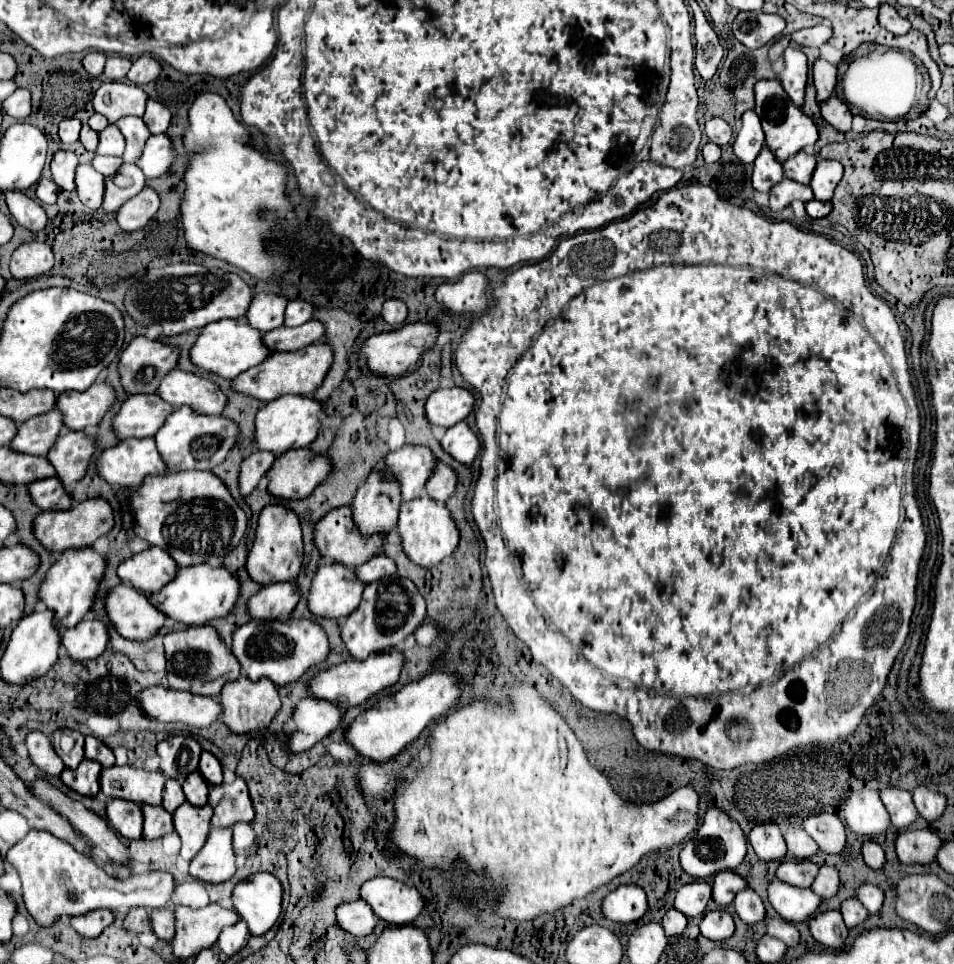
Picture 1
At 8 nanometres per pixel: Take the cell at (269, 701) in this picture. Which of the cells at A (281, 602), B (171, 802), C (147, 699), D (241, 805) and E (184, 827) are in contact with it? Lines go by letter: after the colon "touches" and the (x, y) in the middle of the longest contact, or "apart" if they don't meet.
A: apart
B: apart
C: touches (220, 709)
D: apart
E: apart

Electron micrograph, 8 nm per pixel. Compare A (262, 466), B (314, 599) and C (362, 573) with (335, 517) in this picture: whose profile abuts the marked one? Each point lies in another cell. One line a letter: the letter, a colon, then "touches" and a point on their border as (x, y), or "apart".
A: apart
B: touches (339, 562)
C: touches (365, 561)

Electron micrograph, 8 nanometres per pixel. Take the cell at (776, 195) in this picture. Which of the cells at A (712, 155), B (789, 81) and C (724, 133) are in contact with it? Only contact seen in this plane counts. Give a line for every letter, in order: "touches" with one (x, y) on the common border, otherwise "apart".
A: apart
B: apart
C: apart

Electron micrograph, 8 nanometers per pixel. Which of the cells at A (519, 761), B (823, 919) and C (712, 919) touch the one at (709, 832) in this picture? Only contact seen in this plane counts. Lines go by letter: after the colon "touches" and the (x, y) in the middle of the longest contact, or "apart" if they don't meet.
A: touches (696, 829)
B: apart
C: apart

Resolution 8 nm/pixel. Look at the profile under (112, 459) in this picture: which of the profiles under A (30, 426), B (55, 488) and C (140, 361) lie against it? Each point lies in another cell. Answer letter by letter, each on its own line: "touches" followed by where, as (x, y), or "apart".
A: apart
B: apart
C: apart

